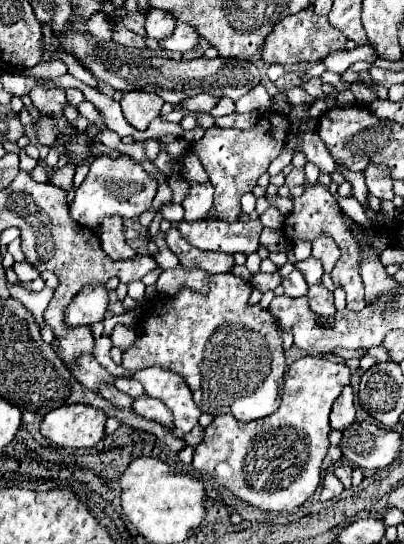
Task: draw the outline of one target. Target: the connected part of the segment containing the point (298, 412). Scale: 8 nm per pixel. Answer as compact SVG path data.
M302 357L294 361L284 377L284 397L278 411L264 419L256 419L250 423L236 421L234 417L220 415L216 417L204 431L202 443L194 449L192 467L196 471L204 471L216 479L226 491L234 497L246 501L254 509L260 511L290 511L300 507L318 487L320 483L320 465L328 453L330 441L330 409L344 385L350 385L350 369L342 363L330 361L328 357Z

